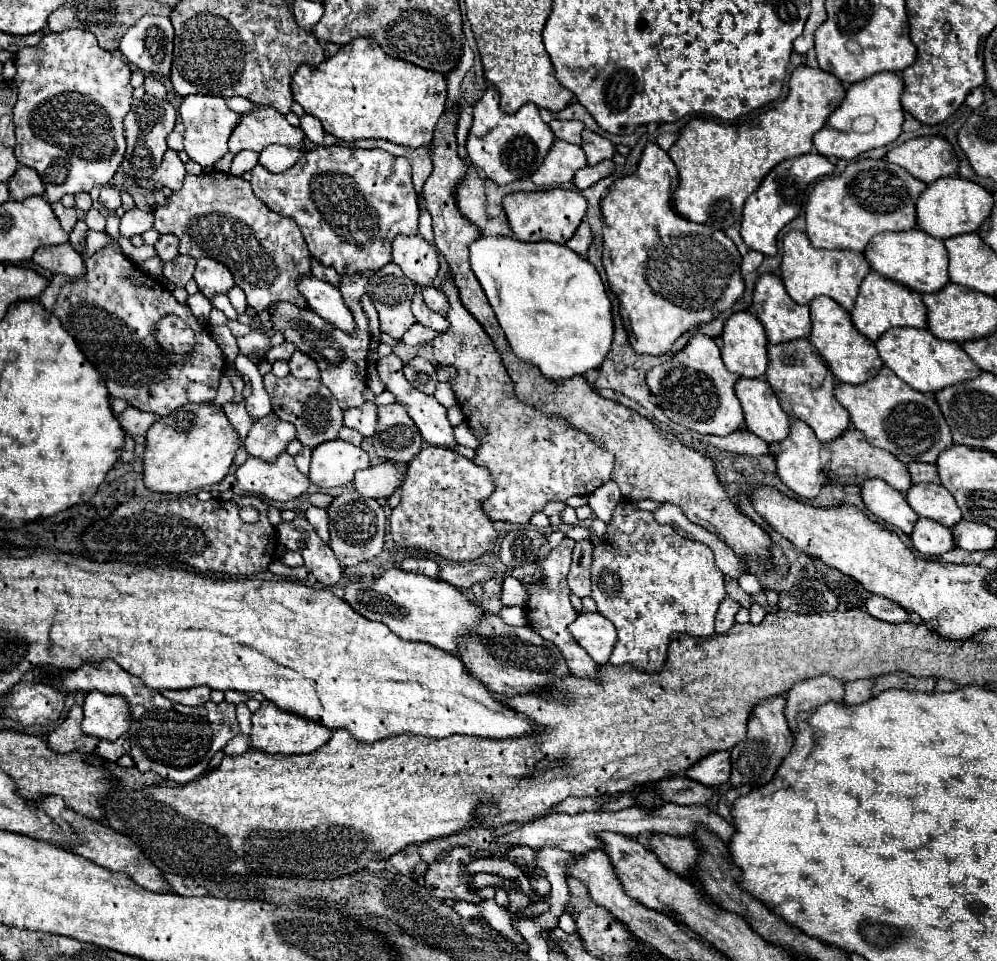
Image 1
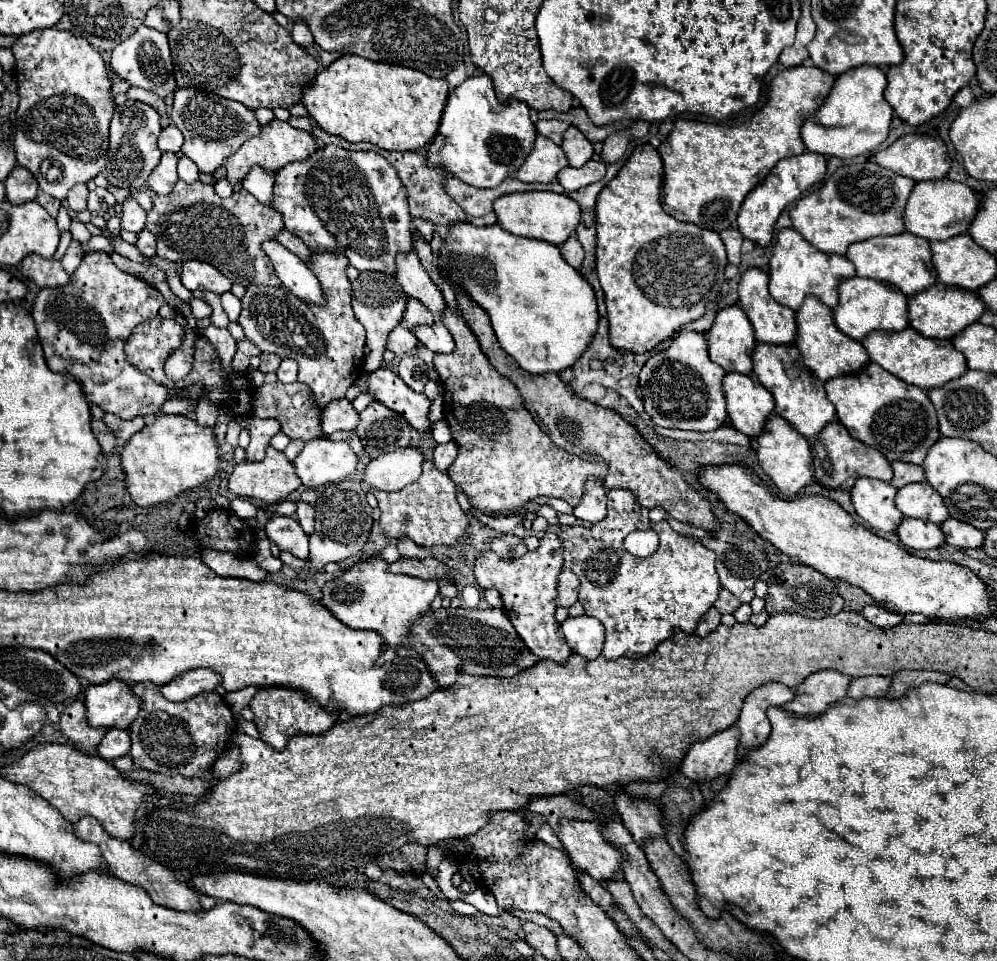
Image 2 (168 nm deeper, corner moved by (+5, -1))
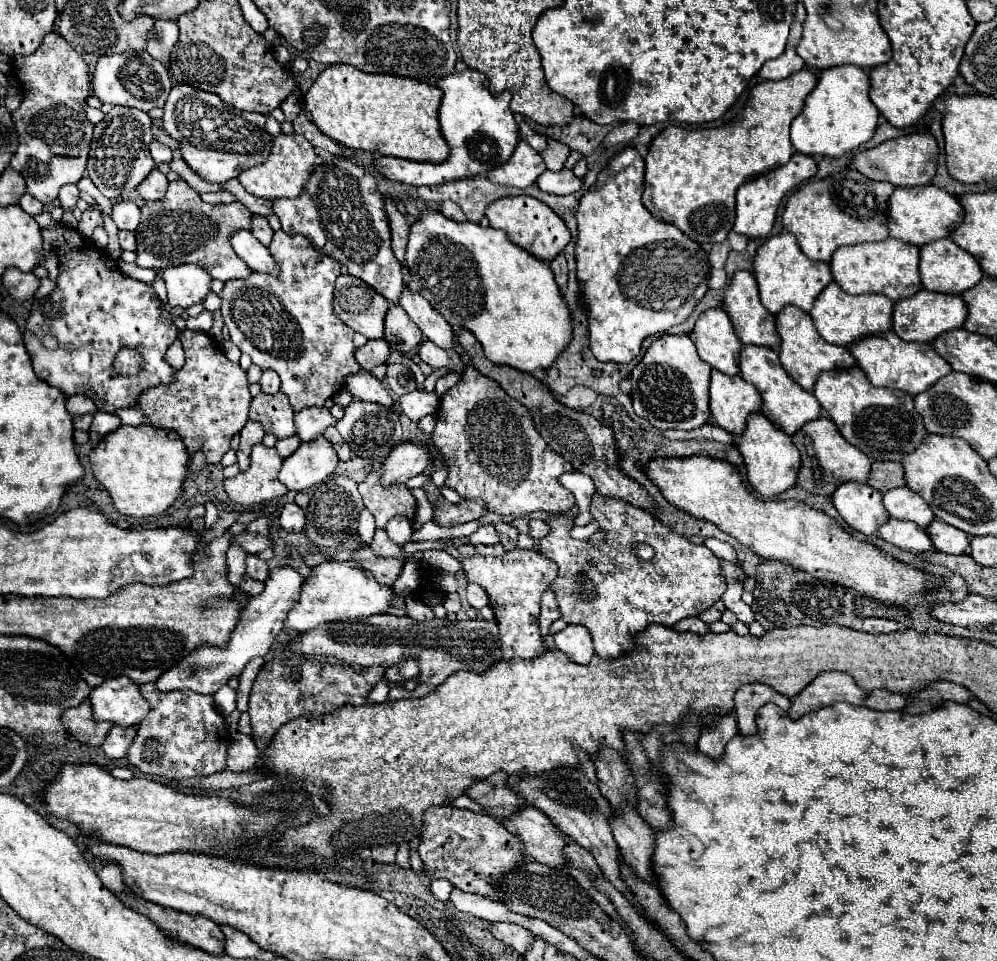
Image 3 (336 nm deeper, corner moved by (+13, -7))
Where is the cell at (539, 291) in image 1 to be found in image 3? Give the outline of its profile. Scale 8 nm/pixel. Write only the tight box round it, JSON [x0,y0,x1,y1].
[404,209,572,373]

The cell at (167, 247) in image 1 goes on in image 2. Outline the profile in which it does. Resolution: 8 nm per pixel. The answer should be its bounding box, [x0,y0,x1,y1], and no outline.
[136,229,156,257]

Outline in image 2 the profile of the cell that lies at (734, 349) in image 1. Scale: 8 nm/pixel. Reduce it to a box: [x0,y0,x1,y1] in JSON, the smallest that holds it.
[708,305,756,373]

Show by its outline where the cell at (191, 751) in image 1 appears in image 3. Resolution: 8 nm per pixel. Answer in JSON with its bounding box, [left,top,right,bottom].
[126,683,230,781]

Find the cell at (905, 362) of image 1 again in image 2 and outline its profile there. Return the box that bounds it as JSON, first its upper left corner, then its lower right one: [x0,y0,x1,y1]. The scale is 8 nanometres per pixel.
[862,327,968,391]

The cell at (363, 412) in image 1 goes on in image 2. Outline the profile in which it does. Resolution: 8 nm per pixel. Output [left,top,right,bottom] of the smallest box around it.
[322,399,358,435]

